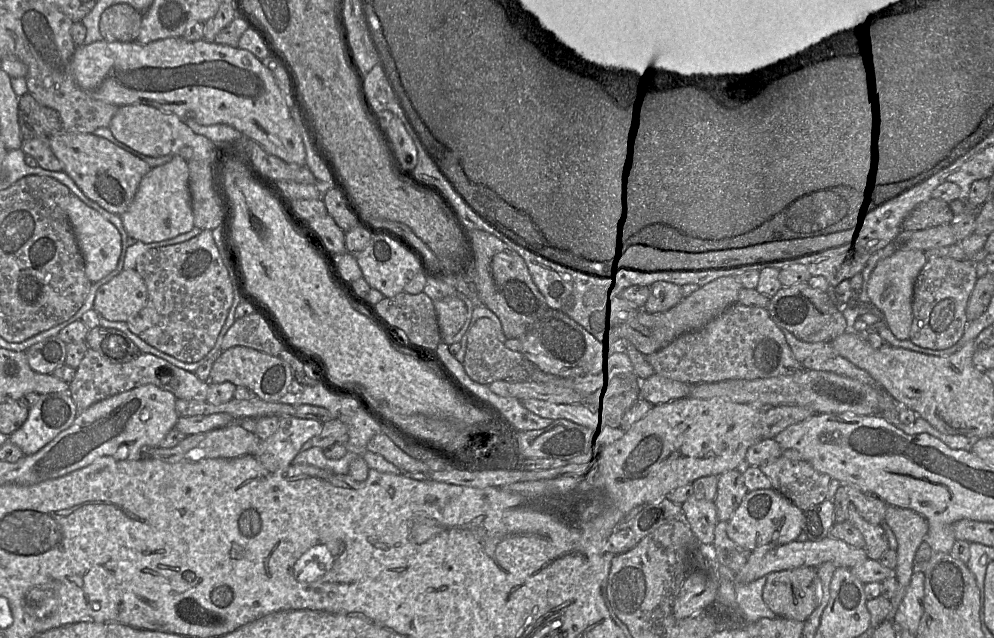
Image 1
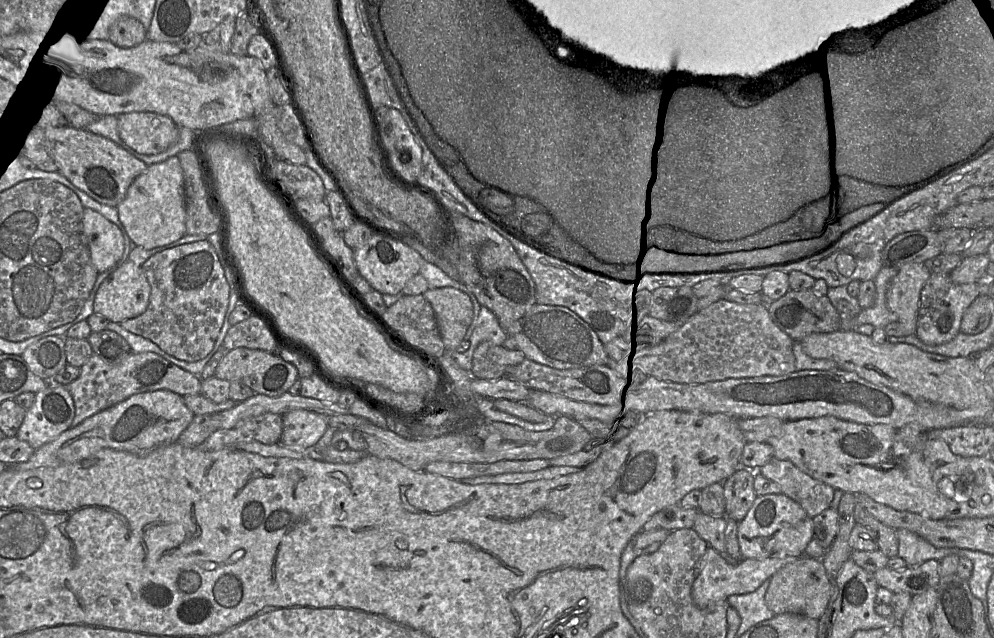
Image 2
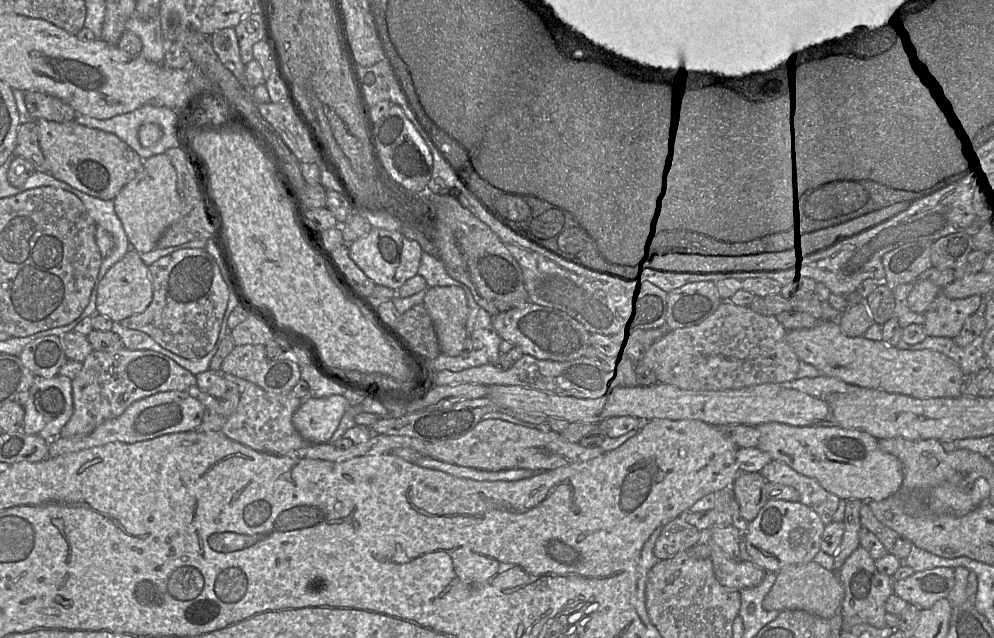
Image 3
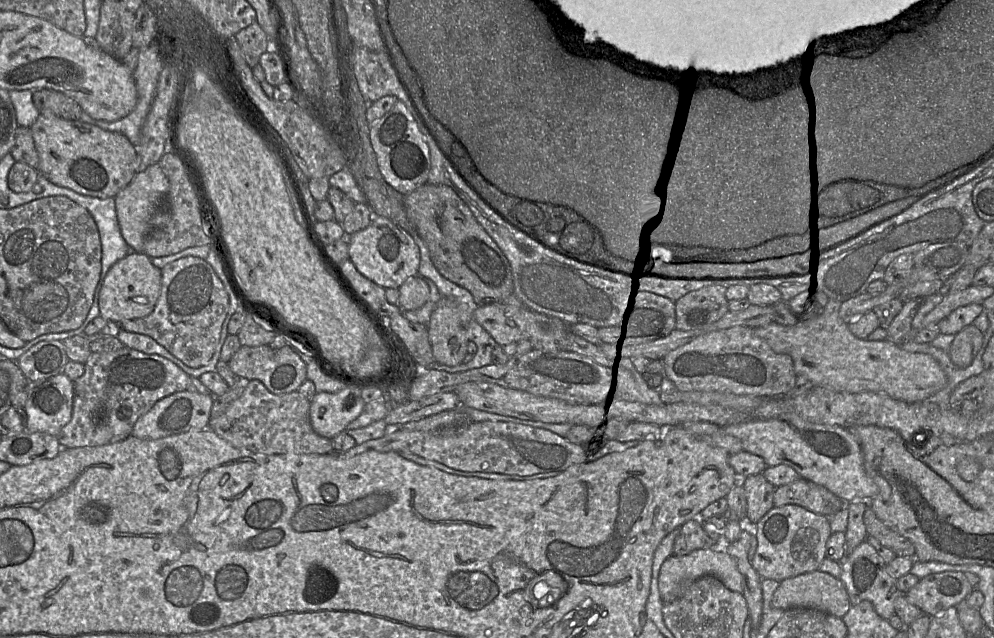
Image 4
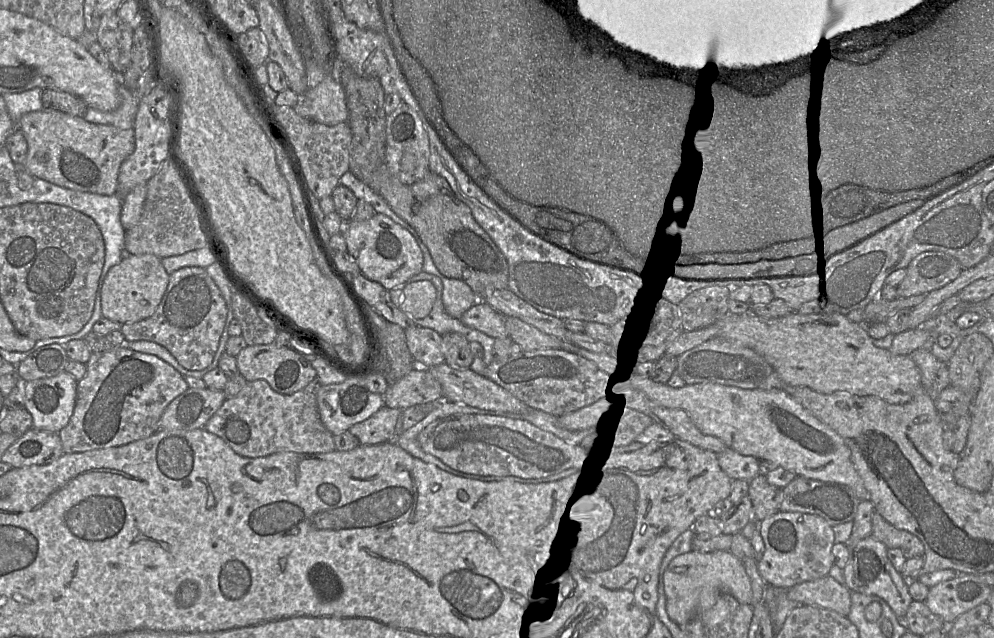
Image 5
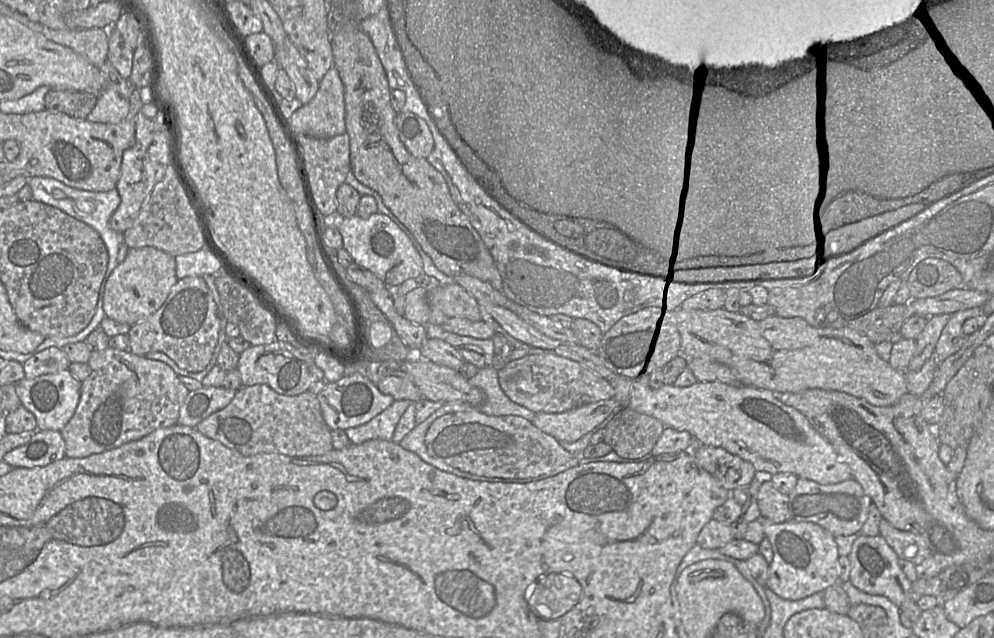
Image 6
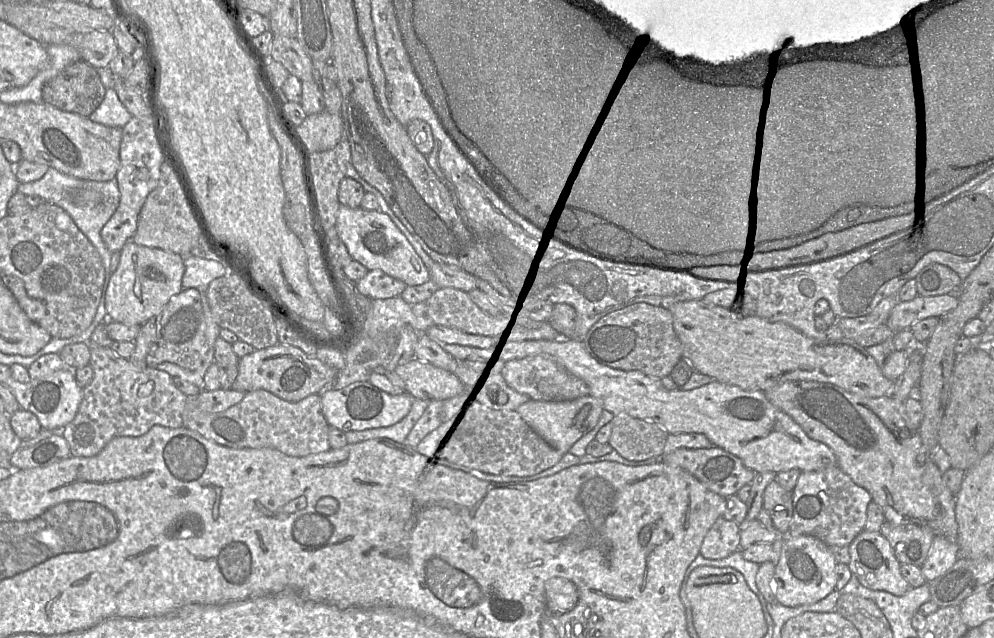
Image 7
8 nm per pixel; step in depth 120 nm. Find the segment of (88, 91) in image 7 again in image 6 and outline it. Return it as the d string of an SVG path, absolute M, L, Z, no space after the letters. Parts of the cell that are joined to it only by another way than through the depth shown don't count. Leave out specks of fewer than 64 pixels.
M50 89L44 97L45 109L86 118L95 107L99 95L86 91Z

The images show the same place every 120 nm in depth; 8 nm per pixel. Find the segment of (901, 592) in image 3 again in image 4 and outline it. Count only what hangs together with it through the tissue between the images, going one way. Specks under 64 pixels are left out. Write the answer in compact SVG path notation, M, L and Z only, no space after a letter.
M945 571L927 575L904 595L908 602L925 614L934 616L950 607L956 607L974 590L965 574Z

